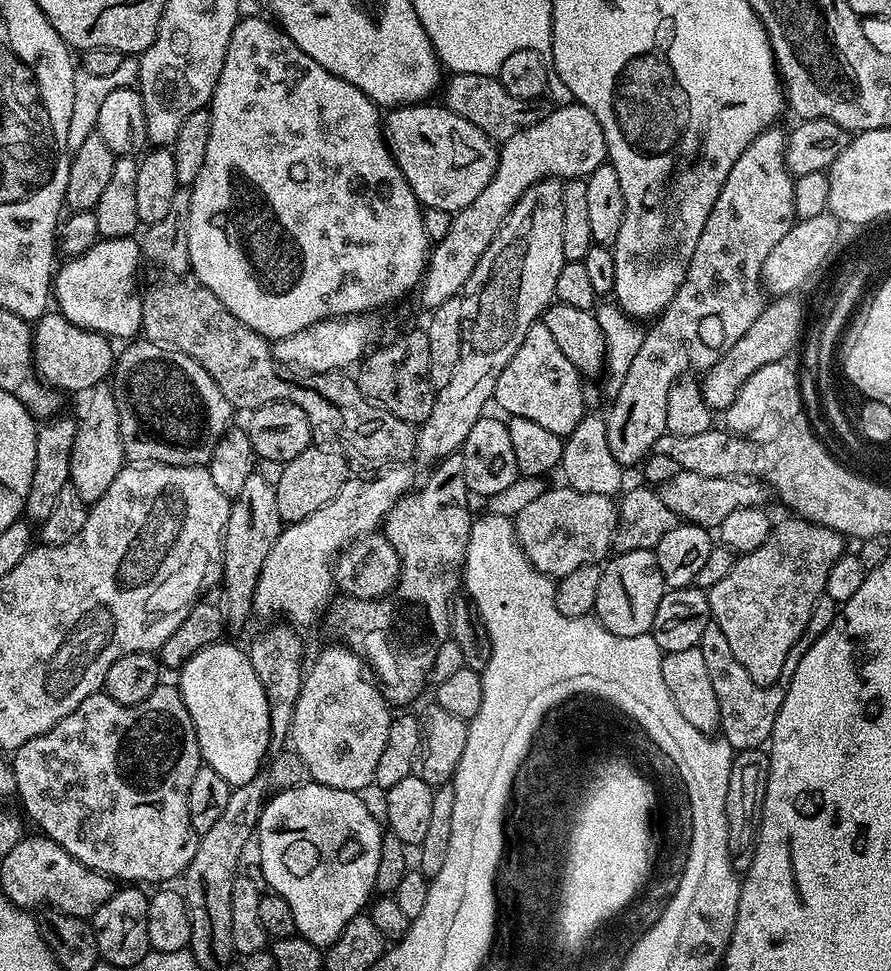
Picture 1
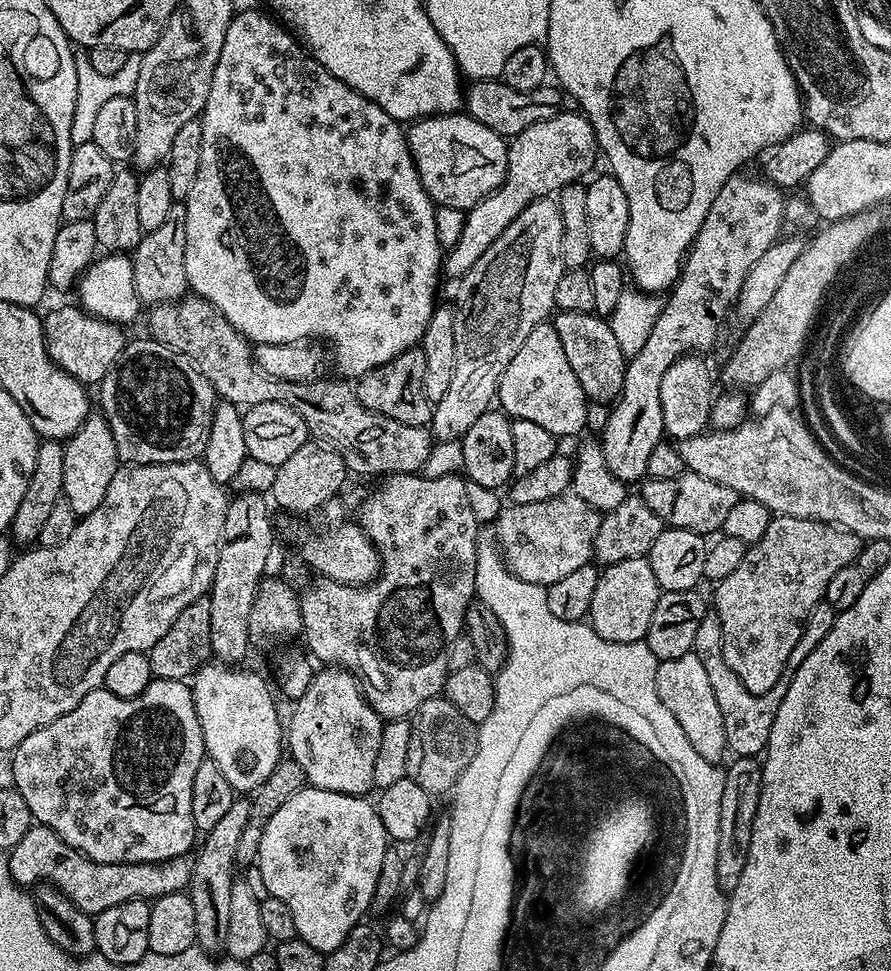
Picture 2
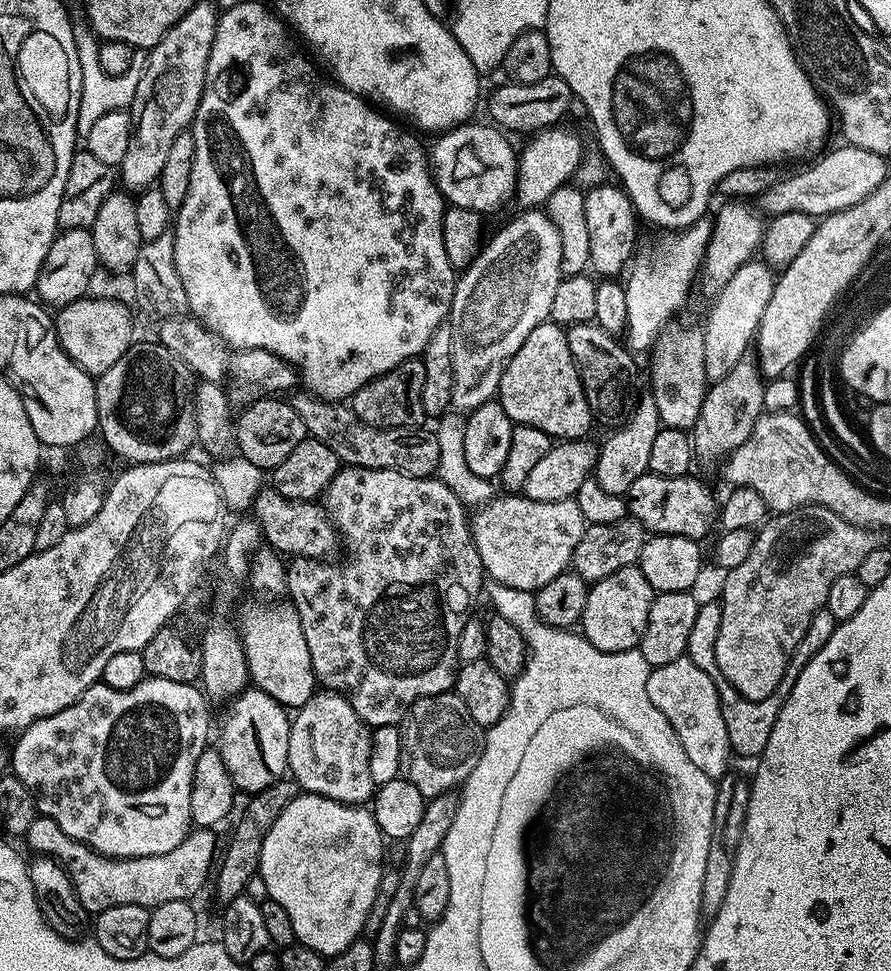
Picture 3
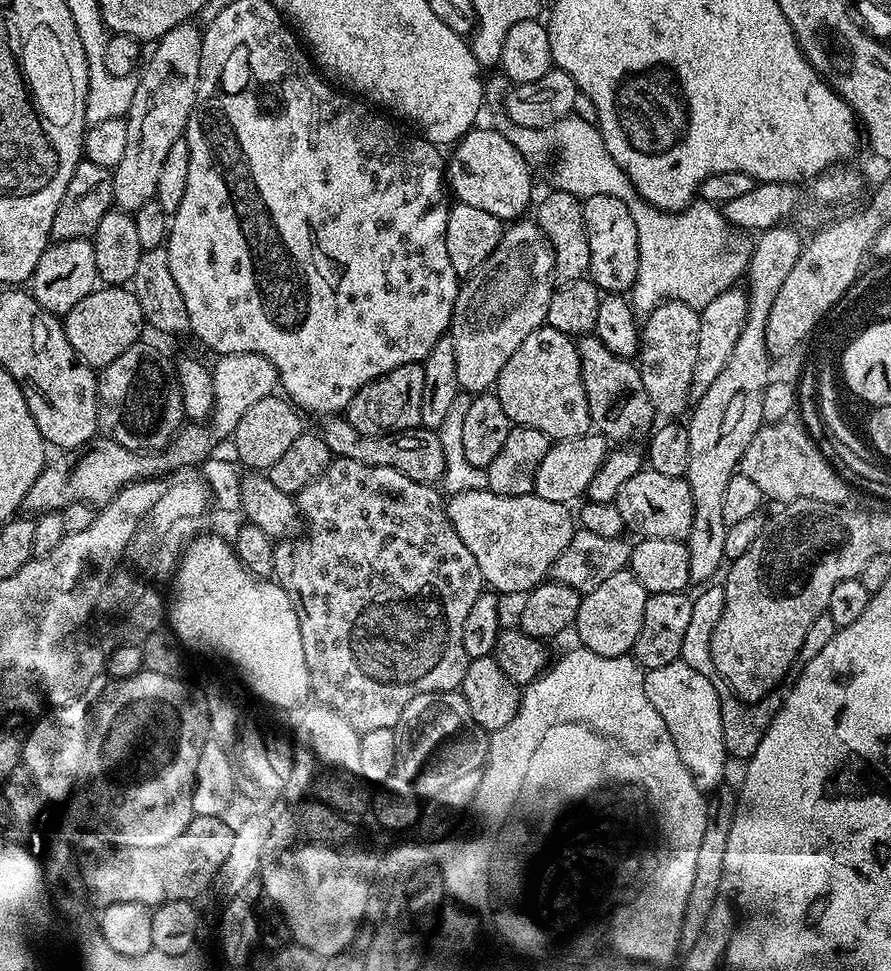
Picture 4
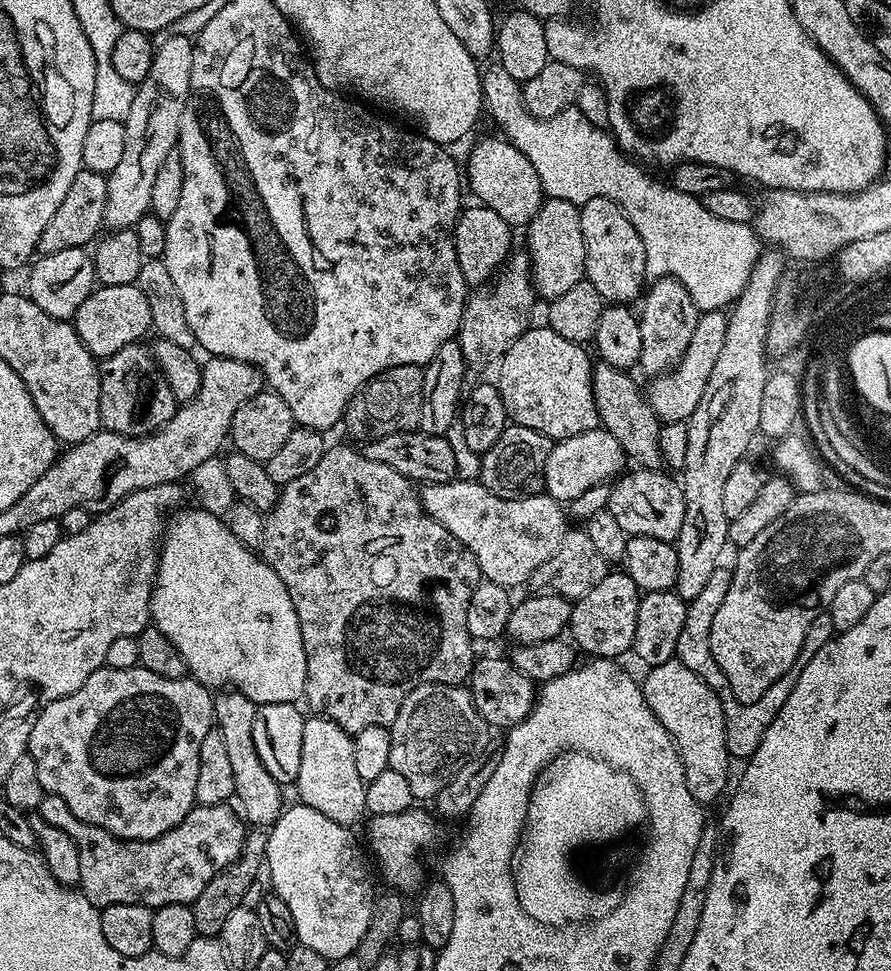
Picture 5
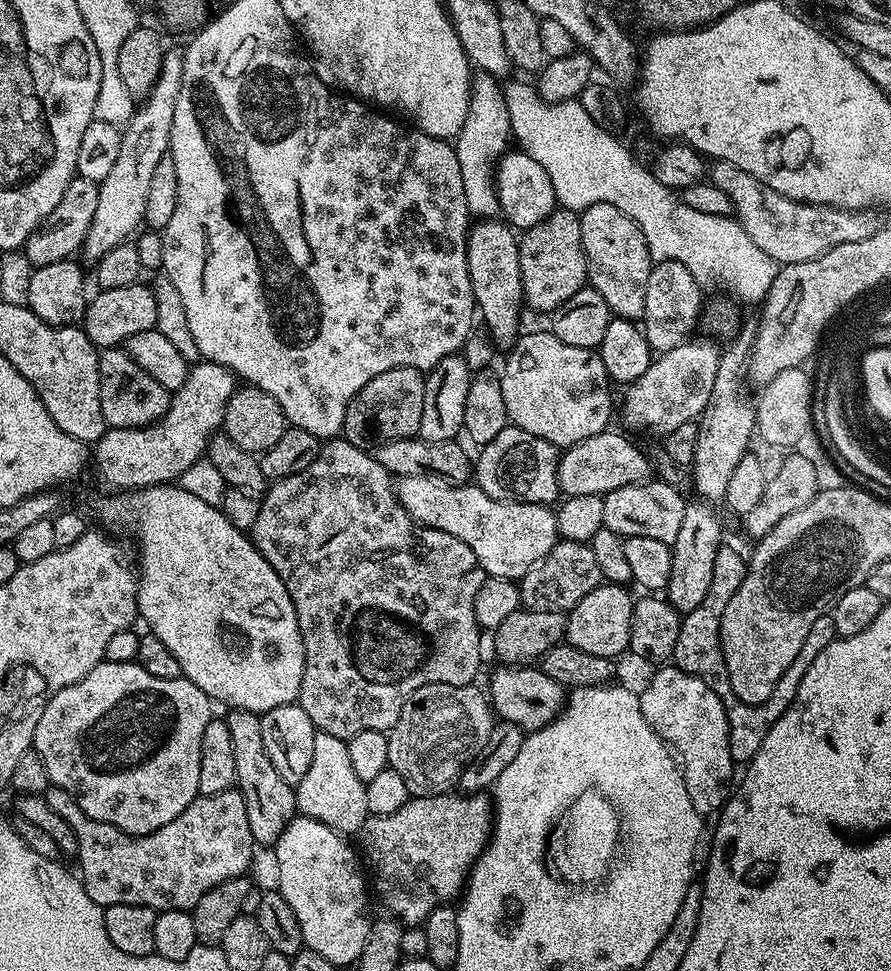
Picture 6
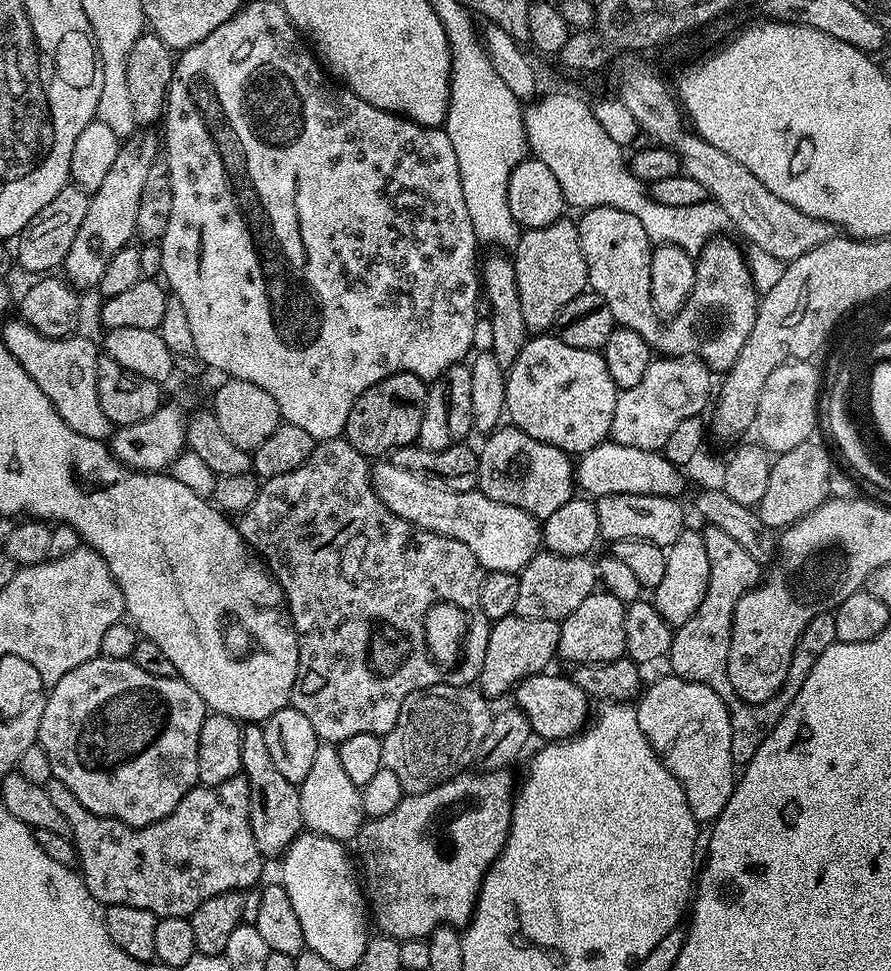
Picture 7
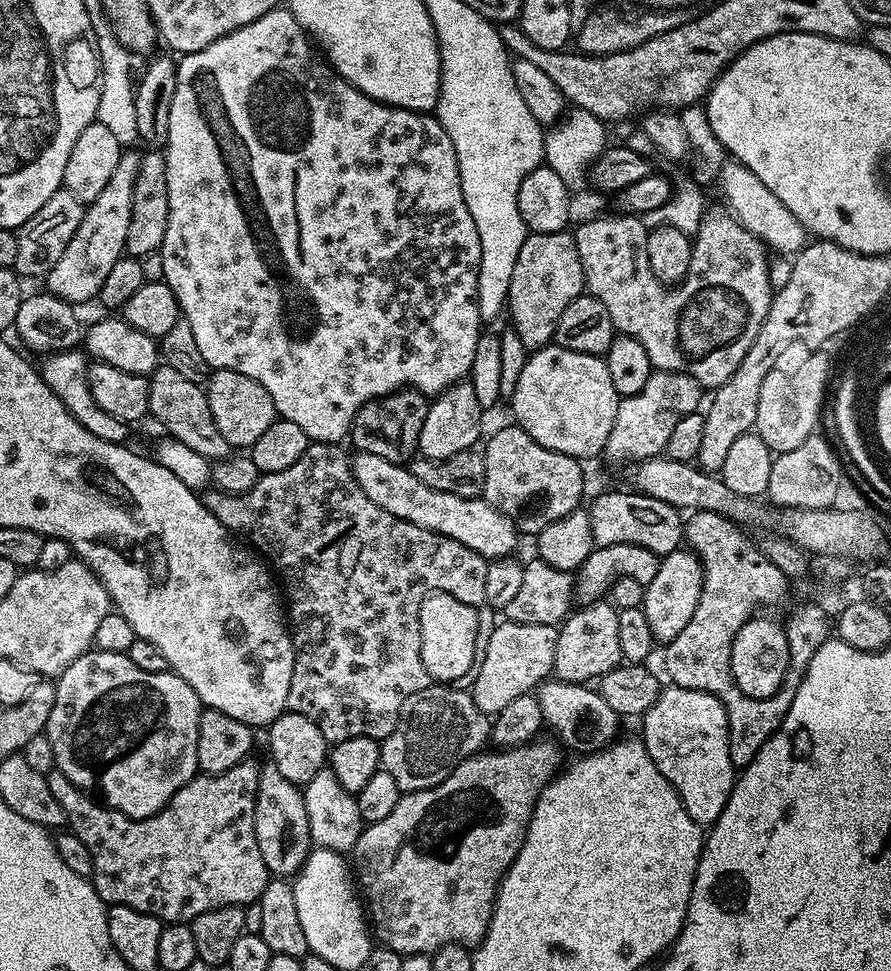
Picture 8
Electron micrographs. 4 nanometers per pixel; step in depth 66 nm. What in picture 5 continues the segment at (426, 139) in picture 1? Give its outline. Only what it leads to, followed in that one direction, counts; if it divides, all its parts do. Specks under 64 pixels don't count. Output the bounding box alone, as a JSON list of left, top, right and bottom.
[466,138,545,226]

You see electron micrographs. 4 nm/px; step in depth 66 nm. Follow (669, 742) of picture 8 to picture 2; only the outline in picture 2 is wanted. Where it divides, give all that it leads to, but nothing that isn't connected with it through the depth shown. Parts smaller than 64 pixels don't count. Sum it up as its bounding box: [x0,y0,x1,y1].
[656,651,728,762]

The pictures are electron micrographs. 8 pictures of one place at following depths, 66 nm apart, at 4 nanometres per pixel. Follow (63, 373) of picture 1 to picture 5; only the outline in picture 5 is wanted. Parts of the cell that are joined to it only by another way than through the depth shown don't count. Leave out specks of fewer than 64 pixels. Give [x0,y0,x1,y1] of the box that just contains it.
[74,284,151,358]

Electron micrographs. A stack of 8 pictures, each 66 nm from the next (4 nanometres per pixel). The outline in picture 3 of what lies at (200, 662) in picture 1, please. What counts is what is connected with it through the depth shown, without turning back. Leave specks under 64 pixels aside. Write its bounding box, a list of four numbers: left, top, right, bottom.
[218,686,292,794]

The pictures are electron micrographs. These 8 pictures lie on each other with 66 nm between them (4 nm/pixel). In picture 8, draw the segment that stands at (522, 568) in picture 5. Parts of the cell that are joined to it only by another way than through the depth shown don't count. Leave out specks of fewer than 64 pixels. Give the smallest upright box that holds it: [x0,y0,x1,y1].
[351,452,518,562]

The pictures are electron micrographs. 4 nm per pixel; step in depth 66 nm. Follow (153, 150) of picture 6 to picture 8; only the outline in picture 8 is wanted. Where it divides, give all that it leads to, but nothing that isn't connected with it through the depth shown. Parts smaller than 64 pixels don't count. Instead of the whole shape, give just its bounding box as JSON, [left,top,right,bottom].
[47,150,141,306]

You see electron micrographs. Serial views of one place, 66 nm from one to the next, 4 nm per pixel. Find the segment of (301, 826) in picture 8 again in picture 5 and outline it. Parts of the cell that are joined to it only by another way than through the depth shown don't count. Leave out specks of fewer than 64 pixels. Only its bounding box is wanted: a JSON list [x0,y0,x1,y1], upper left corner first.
[212,687,286,826]

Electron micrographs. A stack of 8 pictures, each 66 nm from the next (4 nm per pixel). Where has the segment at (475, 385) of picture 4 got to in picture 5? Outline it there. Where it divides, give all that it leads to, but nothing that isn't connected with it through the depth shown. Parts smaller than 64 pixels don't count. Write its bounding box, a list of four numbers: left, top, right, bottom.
[458,251,537,365]

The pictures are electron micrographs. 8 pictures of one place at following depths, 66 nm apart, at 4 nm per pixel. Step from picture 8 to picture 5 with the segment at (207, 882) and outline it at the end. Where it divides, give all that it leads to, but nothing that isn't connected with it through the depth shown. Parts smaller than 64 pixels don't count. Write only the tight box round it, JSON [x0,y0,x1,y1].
[38,794,246,910]

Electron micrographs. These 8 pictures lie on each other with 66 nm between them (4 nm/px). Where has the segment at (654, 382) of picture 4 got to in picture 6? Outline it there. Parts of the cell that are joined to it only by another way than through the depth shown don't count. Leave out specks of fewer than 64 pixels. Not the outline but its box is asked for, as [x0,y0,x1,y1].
[642,260,702,353]

